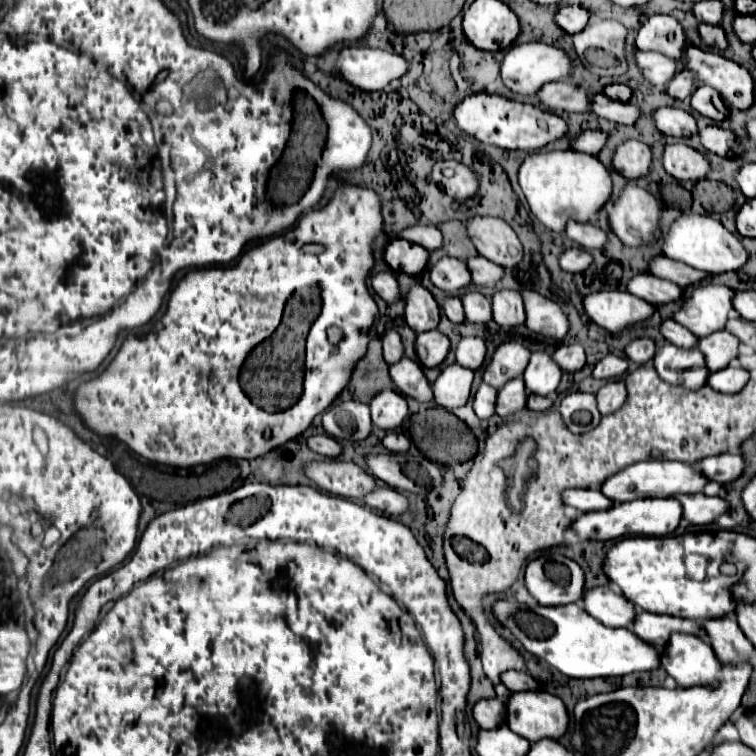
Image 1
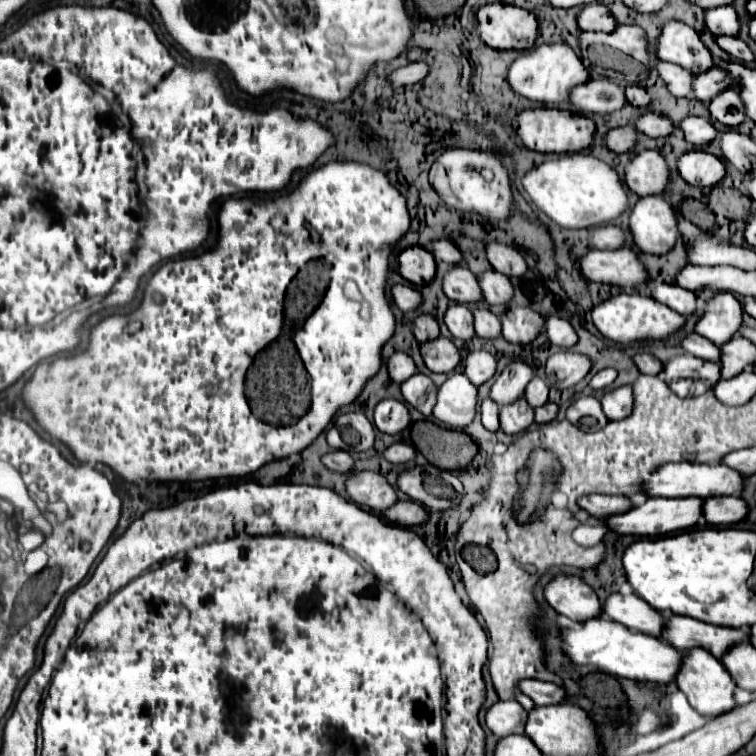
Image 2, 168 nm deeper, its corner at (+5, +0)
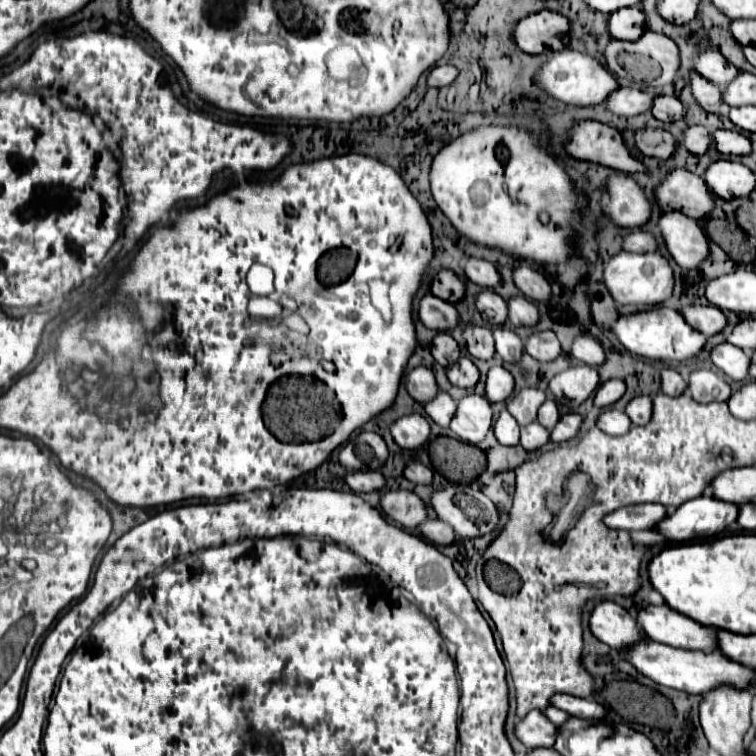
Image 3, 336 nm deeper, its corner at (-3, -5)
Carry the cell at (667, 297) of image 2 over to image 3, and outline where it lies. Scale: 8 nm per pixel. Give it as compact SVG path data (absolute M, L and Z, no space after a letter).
M686 305L680 309L680 315L688 321L690 327L698 329L700 333L714 335L726 327L724 313L714 305Z

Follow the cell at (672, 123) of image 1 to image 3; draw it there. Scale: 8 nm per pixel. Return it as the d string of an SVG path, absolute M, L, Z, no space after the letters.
M718 129L714 133L710 133L712 139L712 149L716 149L718 153L730 153L730 155L746 155L752 149L752 143L748 141L748 137L744 137L738 131L724 131Z

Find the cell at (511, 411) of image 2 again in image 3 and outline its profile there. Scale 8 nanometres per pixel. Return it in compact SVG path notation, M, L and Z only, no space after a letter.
M532 421L530 425L520 427L520 445L526 451L540 449L544 443L548 443L548 439L550 439L550 431L542 427L538 421Z

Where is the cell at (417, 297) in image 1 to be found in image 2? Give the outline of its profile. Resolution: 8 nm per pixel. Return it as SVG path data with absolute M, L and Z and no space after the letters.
M418 316L414 322L414 336L418 342L428 342L440 336L438 322L432 316Z

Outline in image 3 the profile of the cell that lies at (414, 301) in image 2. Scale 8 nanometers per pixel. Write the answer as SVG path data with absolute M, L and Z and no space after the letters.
M424 295L418 305L418 317L428 329L450 331L456 325L458 313L452 303L446 303L434 295Z

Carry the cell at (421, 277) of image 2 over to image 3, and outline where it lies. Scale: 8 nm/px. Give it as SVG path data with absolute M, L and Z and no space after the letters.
M442 269L436 275L432 275L430 293L444 299L444 301L448 301L448 303L456 303L464 295L464 283L452 271Z

